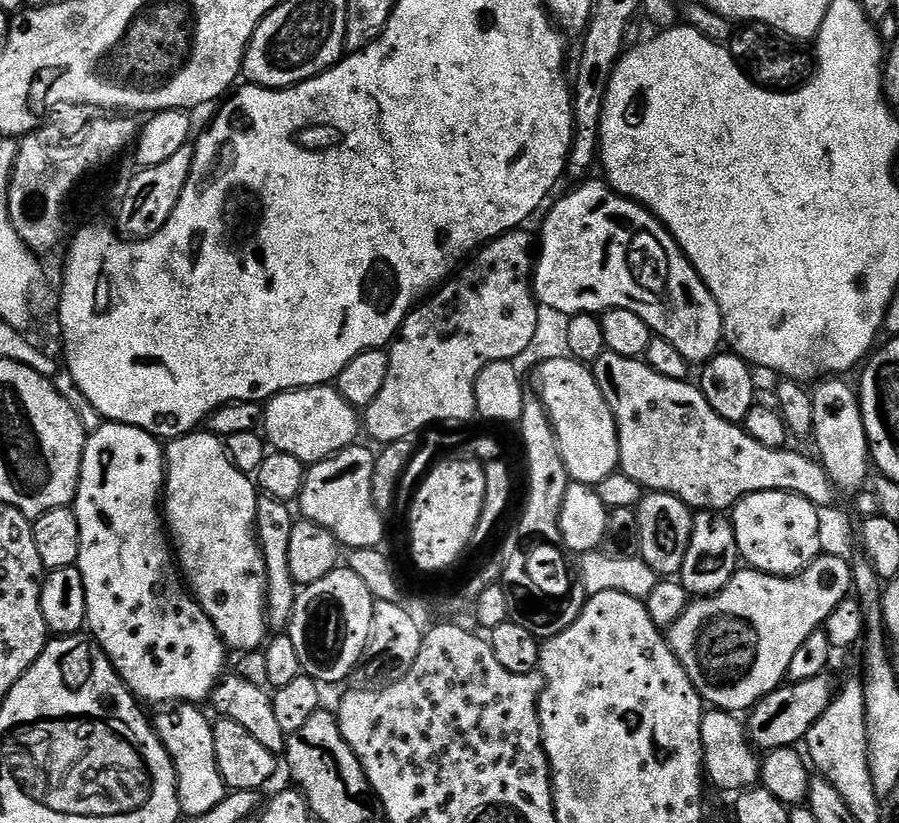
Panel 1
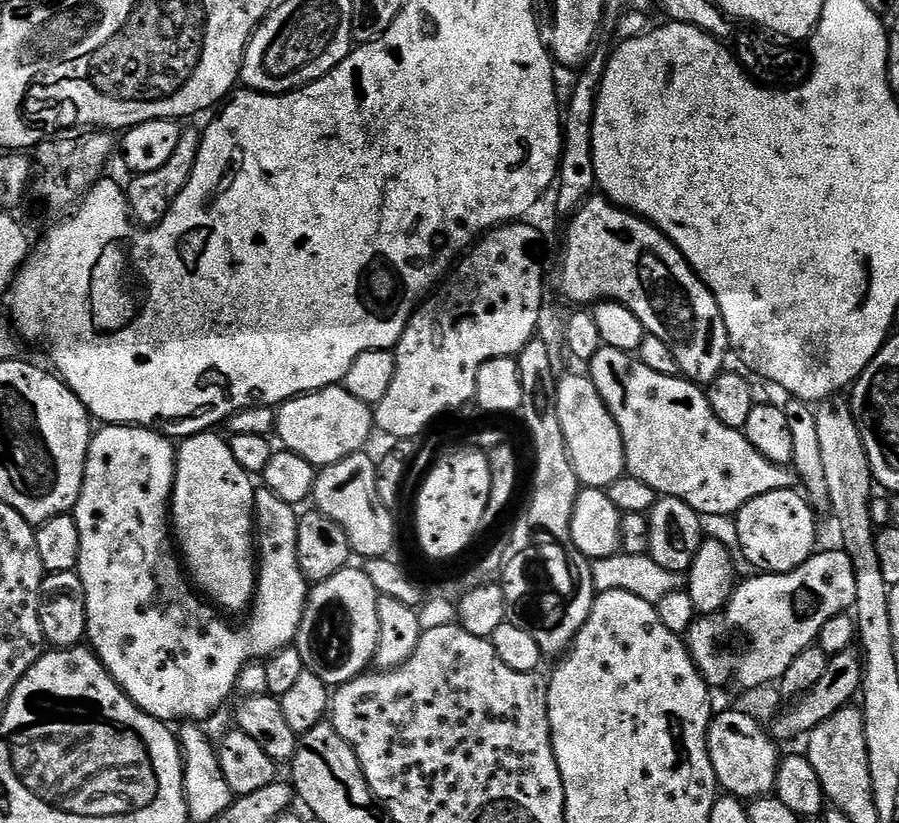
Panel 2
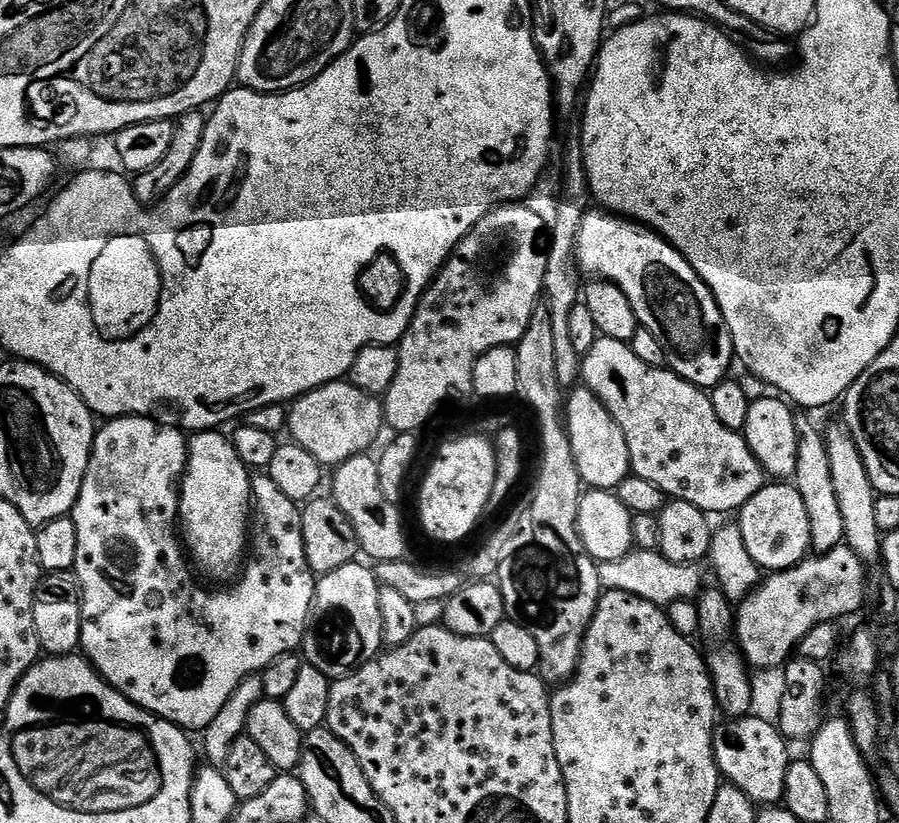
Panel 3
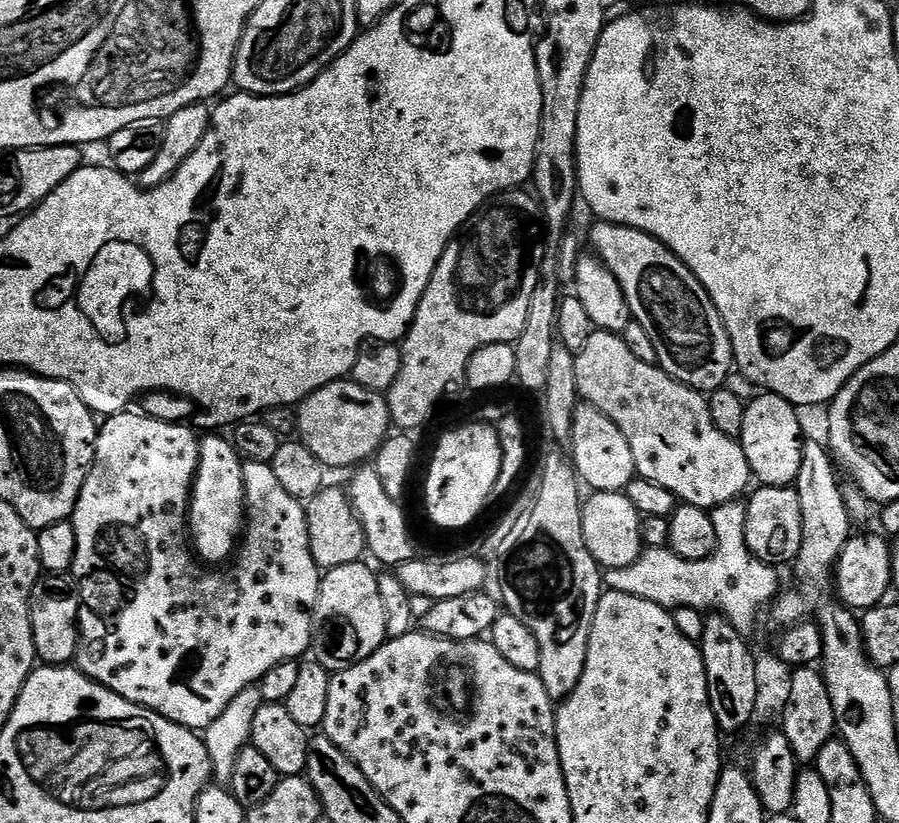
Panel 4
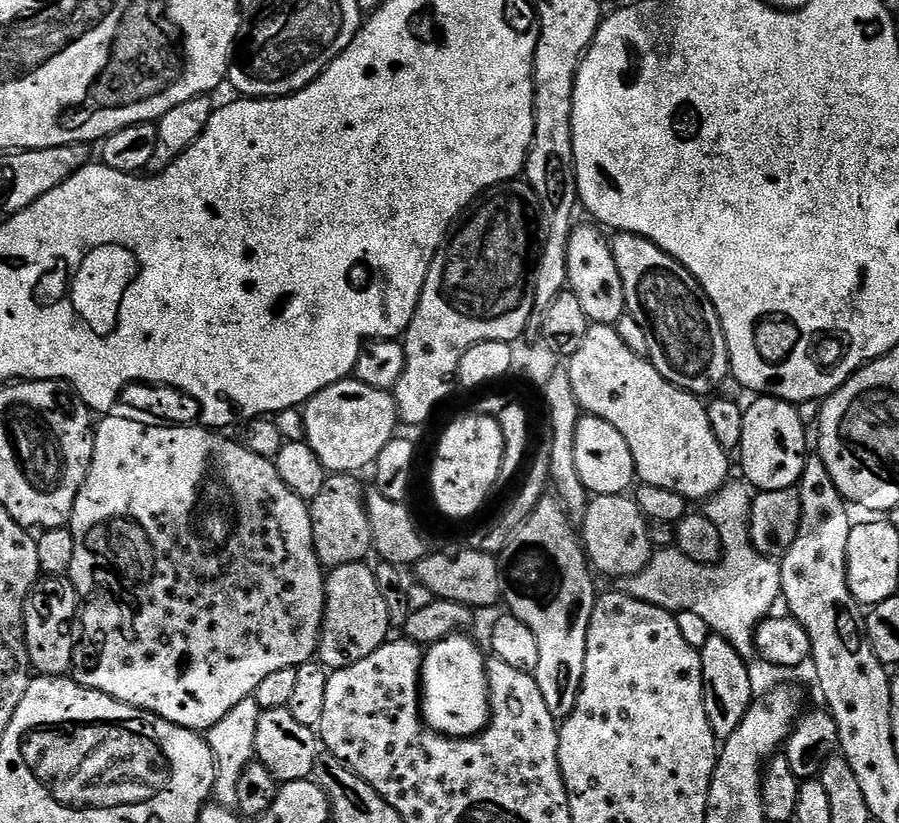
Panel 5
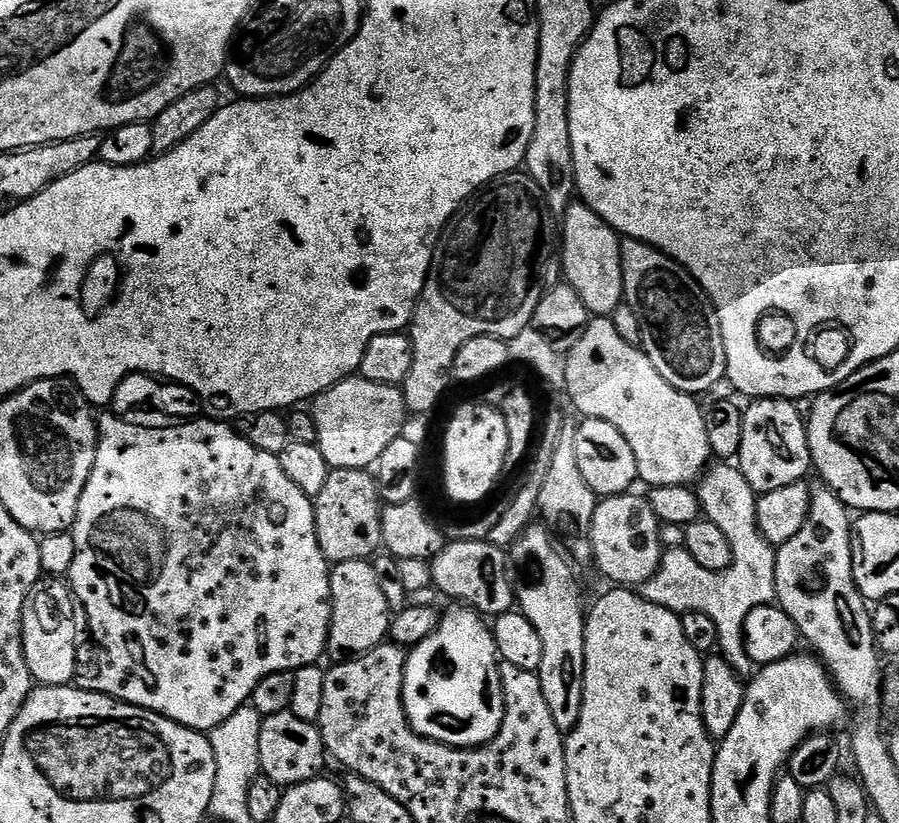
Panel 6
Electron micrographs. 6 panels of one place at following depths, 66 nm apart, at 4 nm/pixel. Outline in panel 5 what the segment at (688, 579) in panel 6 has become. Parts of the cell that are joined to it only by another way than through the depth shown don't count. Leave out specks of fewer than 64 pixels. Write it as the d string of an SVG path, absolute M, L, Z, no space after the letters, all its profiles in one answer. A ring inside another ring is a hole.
M729 482L723 488L719 488L713 496L706 501L706 515L714 526L718 526L718 534L722 534L722 546L724 555L718 564L705 566L703 564L692 564L680 568L677 572L660 572L659 559L649 560L648 565L636 576L626 576L622 580L622 590L630 598L638 598L638 602L650 602L650 606L658 606L662 610L677 614L682 611L689 611L698 614L706 622L713 633L722 636L742 654L742 658L749 666L755 665L758 660L756 650L756 627L761 622L773 615L772 608L777 603L781 603L782 597L780 587L782 578L780 577L779 563L773 557L763 556L758 549L752 545L752 535L750 534L750 518L752 517L752 497L753 489L747 483Z

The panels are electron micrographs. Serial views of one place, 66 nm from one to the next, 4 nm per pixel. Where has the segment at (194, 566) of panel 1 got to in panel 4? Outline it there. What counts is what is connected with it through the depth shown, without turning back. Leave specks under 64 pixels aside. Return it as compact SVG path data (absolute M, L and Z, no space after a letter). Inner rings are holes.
M208 434L200 440L200 461L196 478L192 481L192 499L188 506L190 544L195 555L205 565L223 565L237 551L245 523L242 457L231 439L223 440L220 434Z

